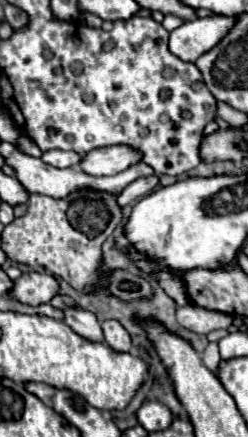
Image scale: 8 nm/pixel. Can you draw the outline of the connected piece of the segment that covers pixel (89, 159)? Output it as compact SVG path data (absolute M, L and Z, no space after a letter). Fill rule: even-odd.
M112 145L106 149L94 149L84 155L82 171L92 177L106 177L126 171L142 161L142 153L130 145Z

